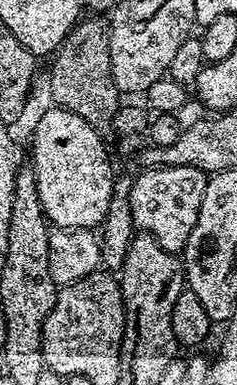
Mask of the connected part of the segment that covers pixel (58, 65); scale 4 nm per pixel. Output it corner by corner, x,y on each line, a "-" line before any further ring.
83,18
66,38
54,61
50,67
53,102
65,111
76,113
76,117
84,117
88,125
99,129
109,128
120,106
120,92
112,77
110,33
107,24
103,20
101,23
98,19

